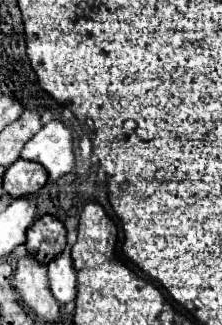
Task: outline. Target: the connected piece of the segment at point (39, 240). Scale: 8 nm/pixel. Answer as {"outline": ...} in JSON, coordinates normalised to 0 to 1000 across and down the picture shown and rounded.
{"outline":[[[194,662],[122,711],[122,748],[113,748],[122,785],[212,815],[293,766],[293,742],[302,742],[302,711],[284,686],[230,662]]]}

